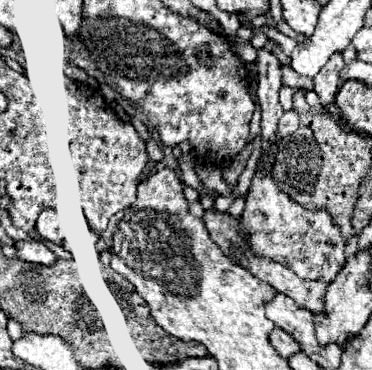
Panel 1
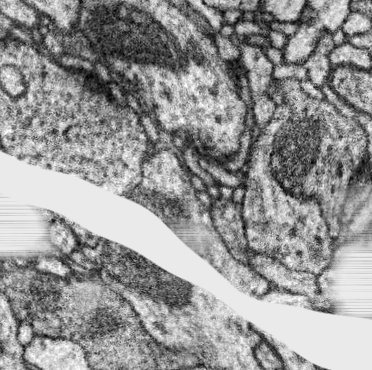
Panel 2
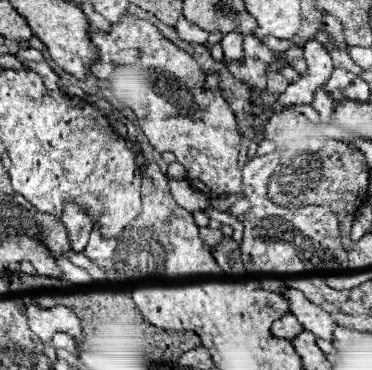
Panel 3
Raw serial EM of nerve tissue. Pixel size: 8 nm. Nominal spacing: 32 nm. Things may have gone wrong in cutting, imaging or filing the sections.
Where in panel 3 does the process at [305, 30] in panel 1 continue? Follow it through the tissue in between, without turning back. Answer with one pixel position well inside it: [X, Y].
[275, 3]

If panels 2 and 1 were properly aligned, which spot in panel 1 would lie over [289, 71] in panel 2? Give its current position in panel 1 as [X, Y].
[298, 80]

